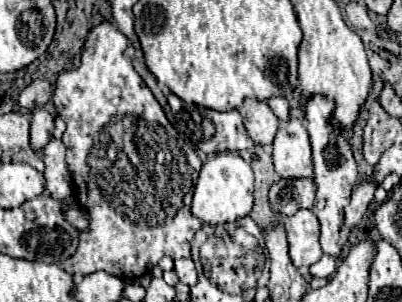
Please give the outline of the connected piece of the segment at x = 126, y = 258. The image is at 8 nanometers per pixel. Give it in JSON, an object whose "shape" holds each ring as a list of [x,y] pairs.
{"shape":[[[101,22],[87,36],[81,66],[59,74],[55,82],[53,104],[67,124],[67,130],[63,132],[67,168],[75,184],[85,182],[87,188],[83,210],[89,216],[89,232],[79,232],[77,252],[59,264],[75,280],[97,270],[105,270],[121,280],[133,280],[145,276],[163,256],[189,258],[191,240],[203,226],[201,220],[191,214],[193,188],[203,162],[193,148],[177,140],[177,130],[169,124],[163,108],[133,70],[131,60],[125,58],[123,52],[127,42],[129,40],[115,28],[115,24]]]}

